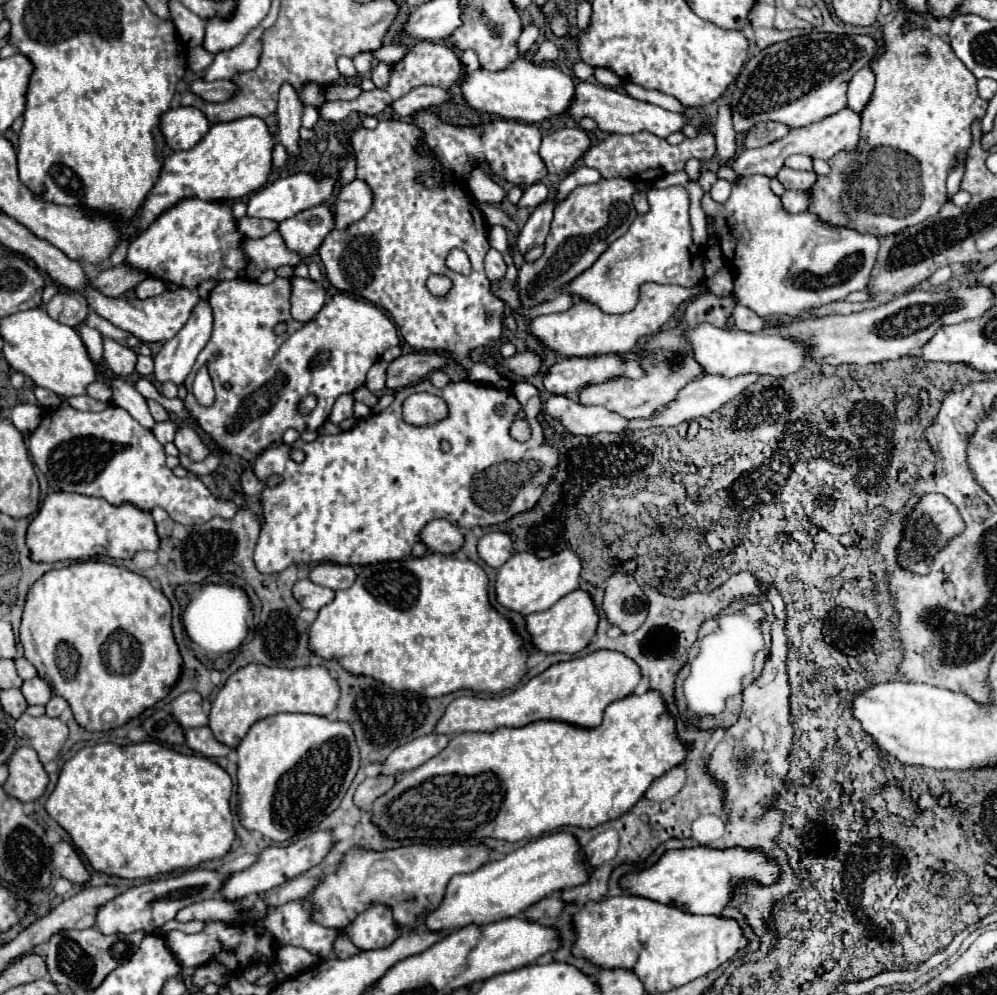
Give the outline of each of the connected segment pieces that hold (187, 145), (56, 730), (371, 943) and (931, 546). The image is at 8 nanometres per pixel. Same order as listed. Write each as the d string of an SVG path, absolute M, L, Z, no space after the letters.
M180 106L168 110L162 116L160 126L166 136L166 144L174 152L194 148L206 136L206 130L210 130L208 118L194 106Z
M22 714L16 720L14 730L18 738L22 738L28 746L32 746L38 752L40 762L54 760L68 738L68 726L60 718L50 716L34 718Z
M382 904L362 912L350 926L344 928L344 932L352 938L352 942L360 950L390 946L400 934L400 930L392 920L392 910Z
M926 494L920 504L914 508L914 512L910 514L910 518L904 522L904 542L902 542L902 550L900 550L900 562L906 570L918 572L918 574L926 574L928 566L922 562L922 558L932 558L942 546L946 546L946 542L954 536L958 536L964 530L964 522L960 518L960 514L956 512L956 508L942 496L942 494Z

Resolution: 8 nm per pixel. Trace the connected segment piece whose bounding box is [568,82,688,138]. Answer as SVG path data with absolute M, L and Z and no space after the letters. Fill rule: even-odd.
M578 82L576 84L576 98L568 110L572 118L584 118L590 116L596 120L598 128L610 134L638 134L638 132L650 132L658 138L668 138L674 132L680 132L688 124L686 114L668 112L660 106L634 100L632 96L624 92L616 92L616 88L604 88L600 84L590 82Z

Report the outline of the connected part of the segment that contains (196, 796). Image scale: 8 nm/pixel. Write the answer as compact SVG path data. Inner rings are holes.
M106 742L82 748L62 766L58 784L46 800L46 812L72 836L92 868L132 880L188 870L206 860L222 858L236 838L230 796L232 778L224 768L204 756L180 754L158 742L128 746Z

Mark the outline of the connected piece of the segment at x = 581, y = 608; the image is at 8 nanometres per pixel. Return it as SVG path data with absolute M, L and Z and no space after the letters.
M572 590L564 598L560 598L554 606L550 606L544 612L534 612L526 616L526 628L532 636L532 642L538 650L542 652L566 652L566 654L576 654L582 648L586 648L596 634L598 628L598 612L594 606L592 596L586 590Z

